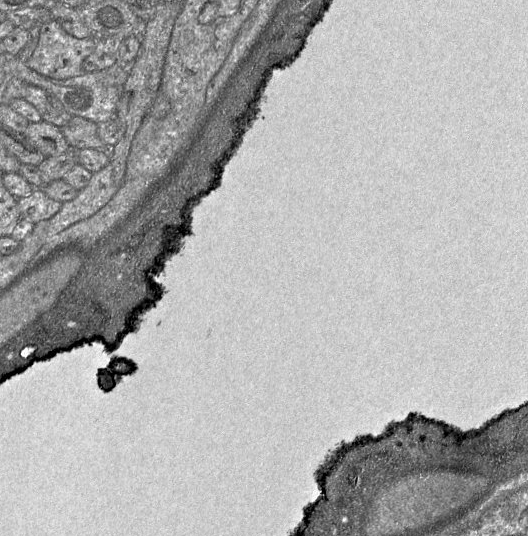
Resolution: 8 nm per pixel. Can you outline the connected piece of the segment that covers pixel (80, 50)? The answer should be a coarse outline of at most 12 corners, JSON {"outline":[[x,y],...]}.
{"outline":[[54,19],[41,24],[26,61],[64,80],[84,74],[93,37],[78,39]]}

